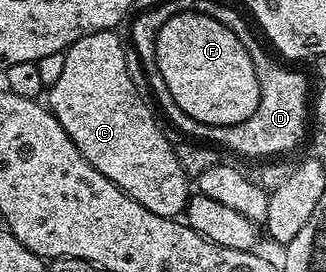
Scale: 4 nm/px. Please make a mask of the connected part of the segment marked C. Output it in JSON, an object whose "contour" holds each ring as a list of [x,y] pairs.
{"contour":[[[98,30],[89,36],[81,36],[81,40],[67,47],[63,54],[65,68],[61,68],[57,84],[46,91],[45,102],[61,128],[65,128],[69,140],[77,144],[77,152],[81,152],[81,156],[101,172],[101,176],[121,187],[149,212],[162,218],[178,219],[186,211],[193,190],[187,187],[189,179],[175,154],[173,142],[163,135],[155,119],[156,111],[149,102],[147,107],[146,100],[139,95],[140,87],[132,77],[132,67],[127,67],[127,54],[129,58],[128,47],[117,38],[114,30]]]}

